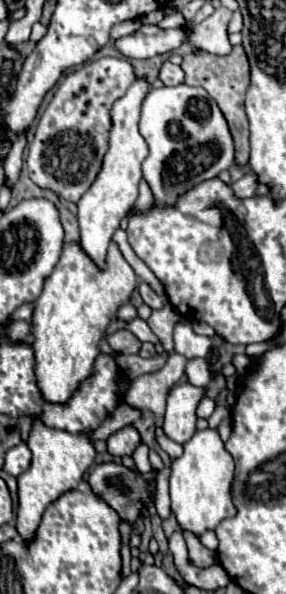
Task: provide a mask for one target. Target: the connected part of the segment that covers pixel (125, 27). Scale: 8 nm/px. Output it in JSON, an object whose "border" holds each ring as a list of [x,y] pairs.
{"border":[[[138,19],[124,21],[124,23],[118,23],[118,25],[114,25],[114,27],[112,27],[112,31],[110,31],[110,35],[112,35],[112,39],[120,39],[120,37],[124,37],[124,35],[130,35],[132,31],[136,31],[140,25],[142,25],[142,23],[140,23]]]}

